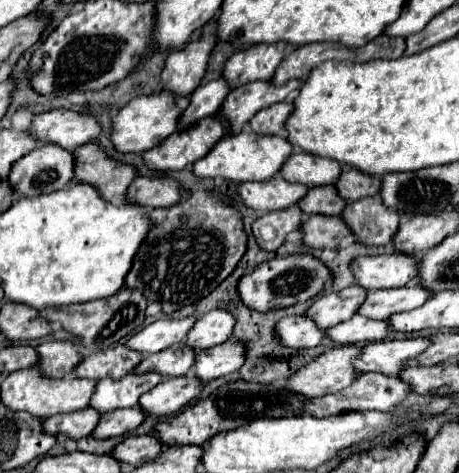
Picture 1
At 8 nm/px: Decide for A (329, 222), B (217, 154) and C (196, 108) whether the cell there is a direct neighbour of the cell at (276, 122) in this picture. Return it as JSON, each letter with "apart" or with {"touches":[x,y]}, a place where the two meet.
{"A":"apart","B":{"touches":[265,133]},"C":"apart"}

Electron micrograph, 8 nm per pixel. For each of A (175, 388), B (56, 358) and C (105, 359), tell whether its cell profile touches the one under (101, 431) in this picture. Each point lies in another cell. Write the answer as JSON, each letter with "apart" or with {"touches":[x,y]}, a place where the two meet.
{"A":{"touches":[143,409]},"B":"apart","C":"apart"}

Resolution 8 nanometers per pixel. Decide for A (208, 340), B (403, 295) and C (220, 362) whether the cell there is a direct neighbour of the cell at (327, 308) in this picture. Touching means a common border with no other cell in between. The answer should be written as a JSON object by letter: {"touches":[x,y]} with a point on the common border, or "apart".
{"A":"apart","B":{"touches":[363,301]},"C":"apart"}

